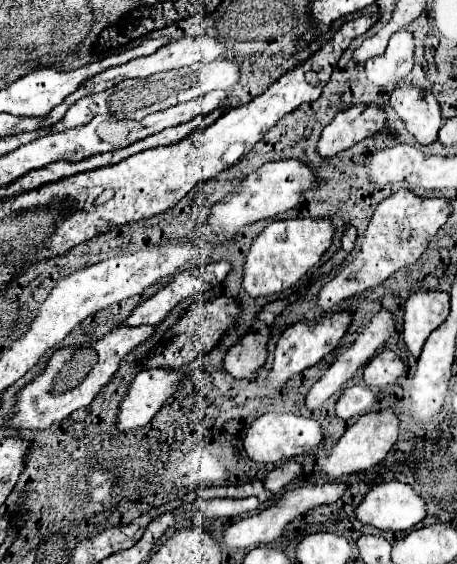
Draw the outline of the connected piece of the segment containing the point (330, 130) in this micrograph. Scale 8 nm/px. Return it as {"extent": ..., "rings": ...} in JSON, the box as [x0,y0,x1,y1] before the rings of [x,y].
{"extent":[317,105,385,157],"rings":[[[355,105],[335,115],[335,119],[323,129],[317,143],[321,157],[333,157],[365,137],[377,133],[385,123],[385,111],[377,105]]]}

